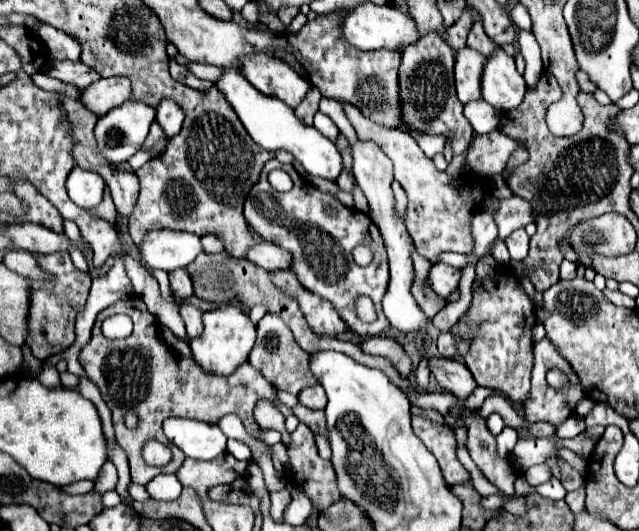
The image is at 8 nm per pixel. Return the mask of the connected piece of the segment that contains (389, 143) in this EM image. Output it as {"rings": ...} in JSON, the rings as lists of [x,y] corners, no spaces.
{"rings":[[[343,103],[343,111],[351,125],[355,127],[359,139],[375,141],[385,155],[395,165],[395,179],[401,183],[401,187],[407,191],[409,205],[407,205],[407,217],[405,225],[409,235],[413,237],[413,243],[417,251],[427,257],[431,263],[435,263],[437,255],[443,251],[455,251],[455,253],[469,253],[473,247],[469,219],[475,213],[475,207],[469,205],[469,201],[463,201],[457,191],[459,181],[469,181],[469,171],[463,177],[451,177],[443,171],[437,171],[433,161],[427,159],[421,151],[421,147],[415,145],[415,139],[399,129],[387,129],[383,125],[377,125],[375,121],[367,119],[357,107],[351,107],[351,103]]]}

